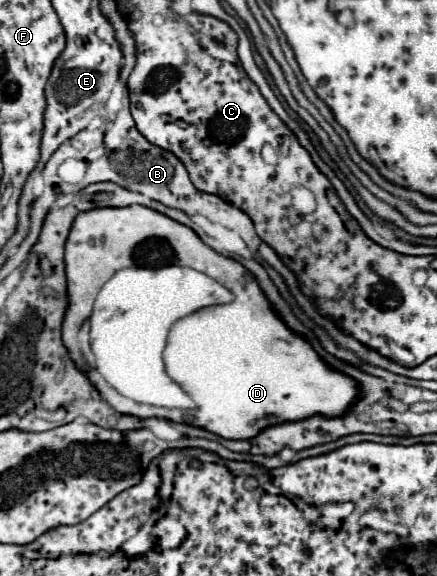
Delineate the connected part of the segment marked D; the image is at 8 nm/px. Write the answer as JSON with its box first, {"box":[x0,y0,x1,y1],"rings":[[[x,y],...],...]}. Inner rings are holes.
{"box":[62,206,356,440],"rings":[[[126,206],[126,208],[96,208],[88,210],[76,216],[74,226],[70,230],[70,236],[66,240],[66,276],[68,276],[68,296],[70,304],[64,316],[62,326],[62,340],[68,348],[72,360],[76,366],[88,374],[90,382],[96,386],[96,390],[102,394],[102,398],[120,414],[130,414],[138,418],[166,418],[172,422],[184,422],[192,426],[200,426],[212,434],[218,434],[226,440],[244,440],[244,438],[256,438],[264,426],[274,426],[276,422],[298,422],[300,418],[312,418],[312,414],[344,414],[348,410],[348,402],[356,398],[356,382],[348,378],[348,374],[340,374],[338,370],[328,370],[324,362],[320,362],[320,356],[312,348],[312,344],[292,332],[278,312],[272,308],[270,300],[262,292],[260,284],[248,272],[240,262],[226,258],[212,248],[208,248],[194,230],[188,226],[156,212],[146,206]],[[160,266],[188,266],[194,268],[228,290],[236,294],[236,300],[232,304],[220,304],[214,306],[214,314],[204,314],[204,310],[198,310],[196,314],[190,314],[182,320],[178,320],[168,338],[168,346],[164,350],[163,358],[168,375],[196,402],[196,410],[172,410],[172,408],[158,408],[158,406],[146,406],[140,402],[134,402],[130,398],[124,398],[118,394],[94,368],[94,354],[90,350],[90,326],[88,318],[96,300],[96,294],[100,292],[100,286],[112,278],[122,268],[160,268]]]}

